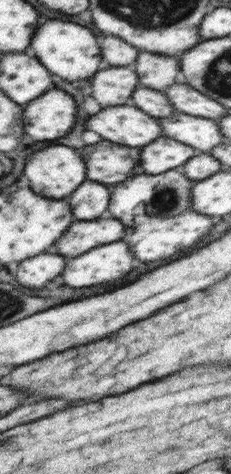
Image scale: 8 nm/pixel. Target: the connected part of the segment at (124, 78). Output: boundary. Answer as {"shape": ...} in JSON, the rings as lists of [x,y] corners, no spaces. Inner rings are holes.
{"shape":[[[109,66],[105,70],[99,70],[92,77],[93,82],[90,86],[93,88],[93,98],[103,106],[119,106],[119,104],[128,104],[128,100],[135,92],[135,88],[140,85],[139,75],[133,68]]]}

